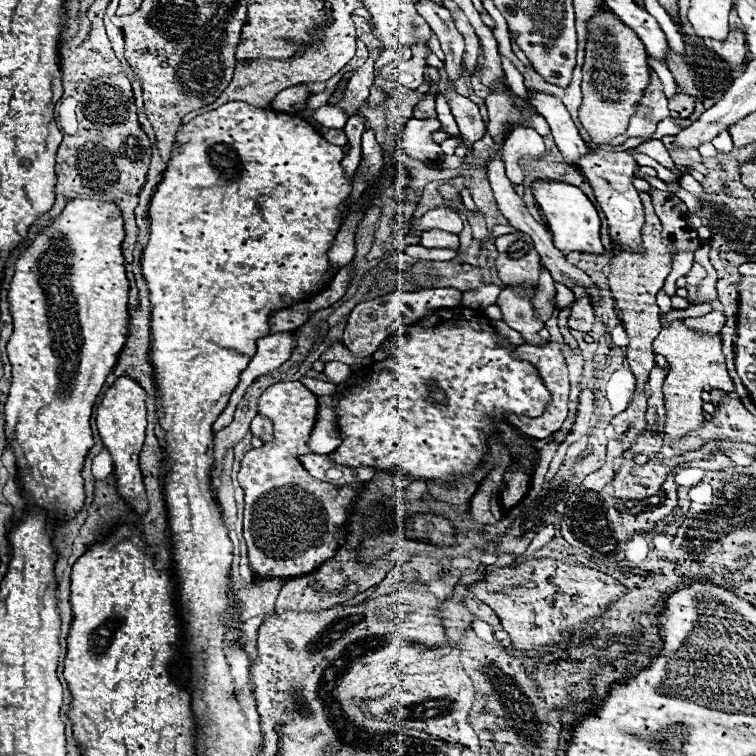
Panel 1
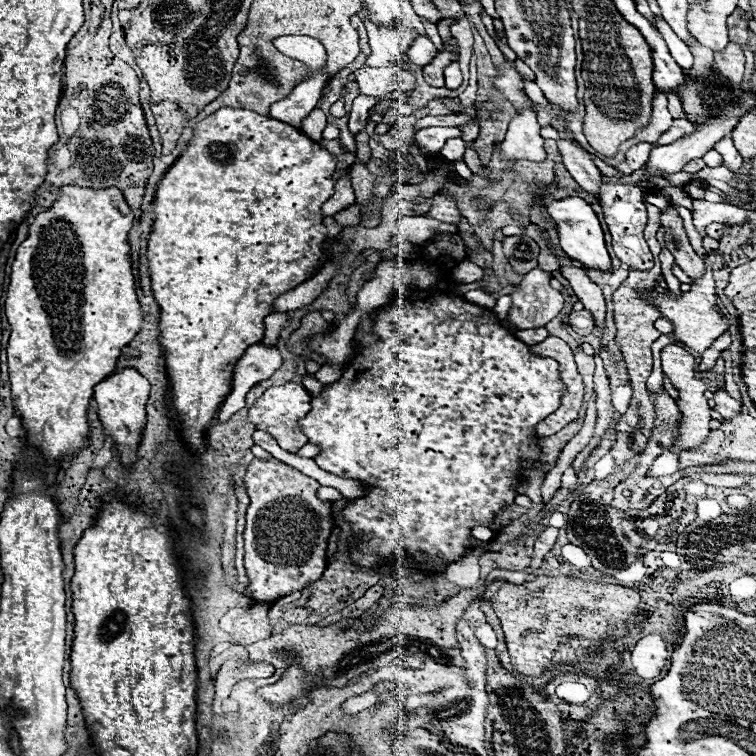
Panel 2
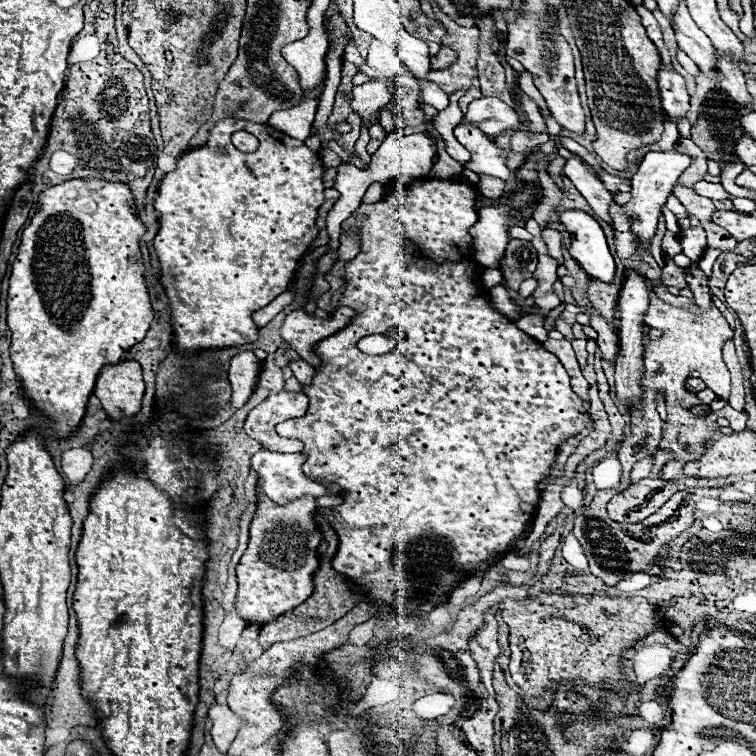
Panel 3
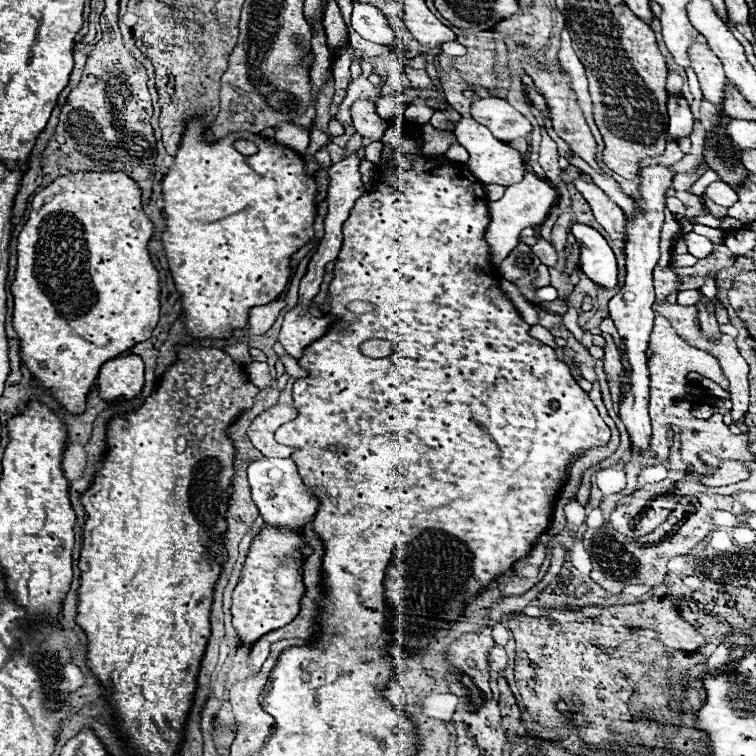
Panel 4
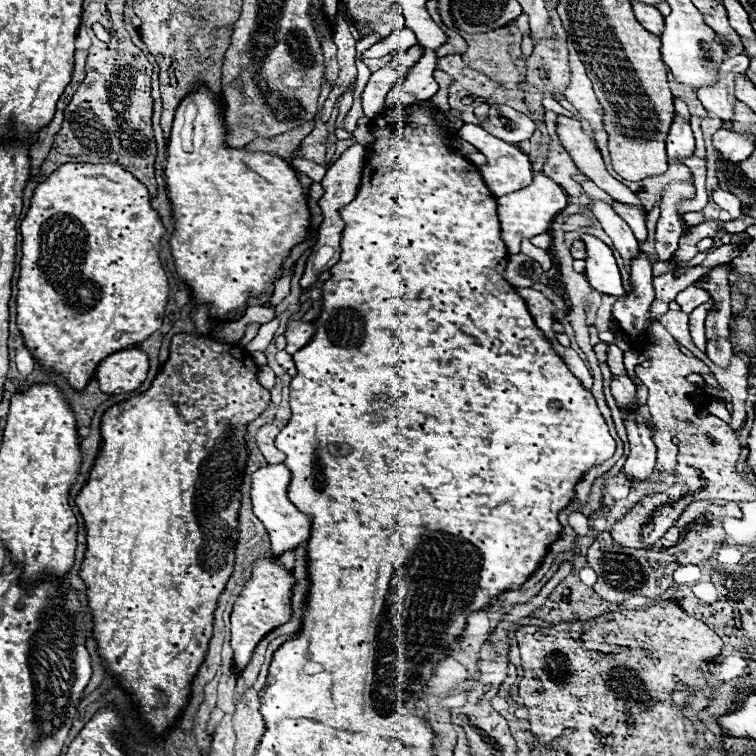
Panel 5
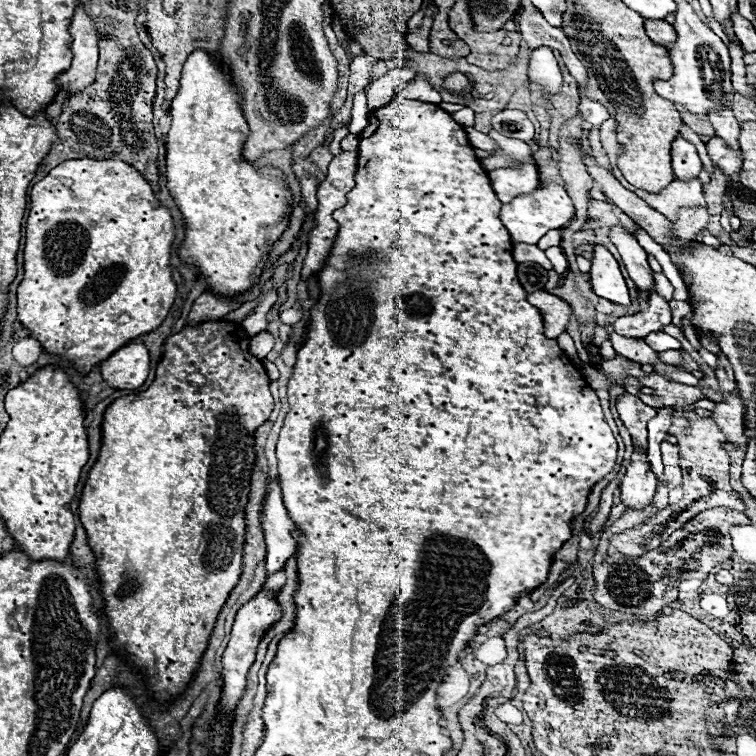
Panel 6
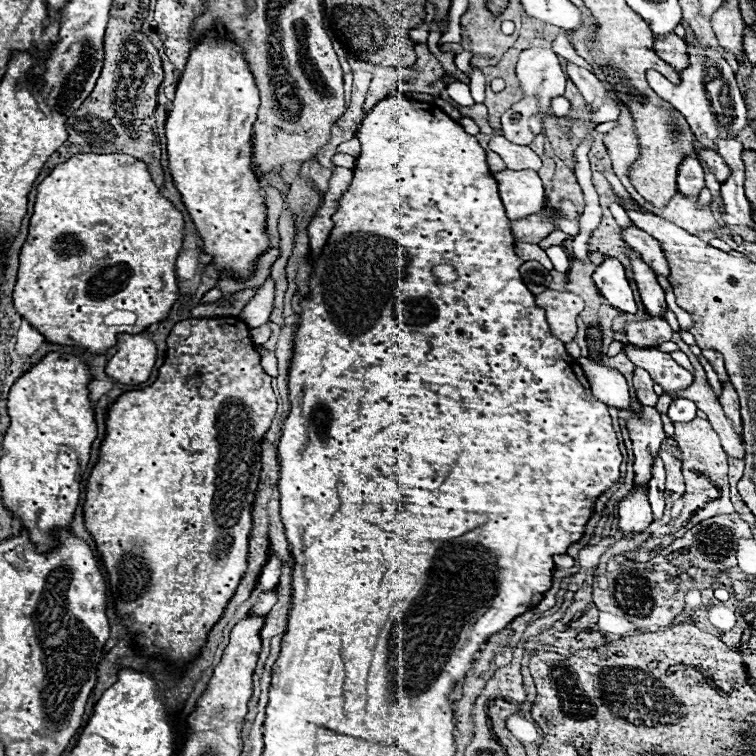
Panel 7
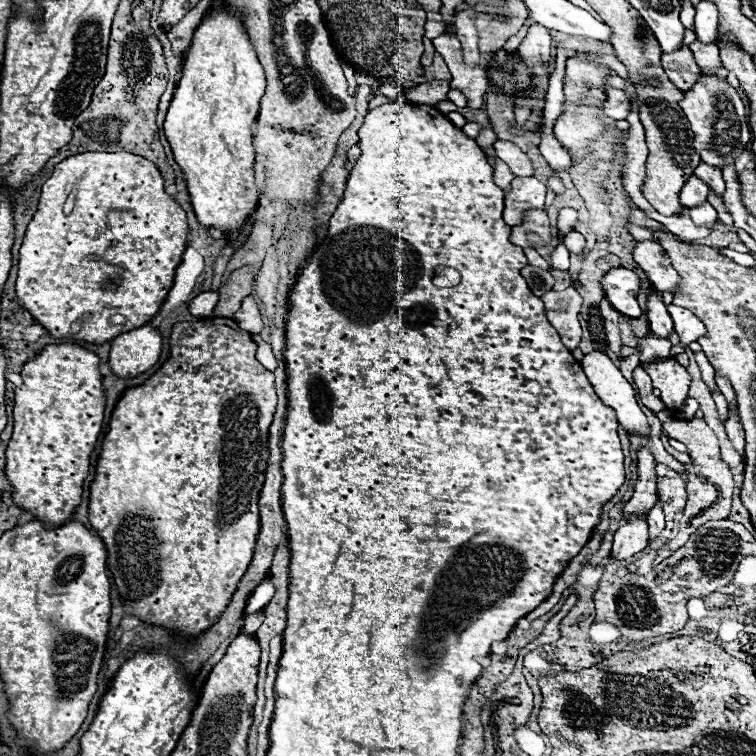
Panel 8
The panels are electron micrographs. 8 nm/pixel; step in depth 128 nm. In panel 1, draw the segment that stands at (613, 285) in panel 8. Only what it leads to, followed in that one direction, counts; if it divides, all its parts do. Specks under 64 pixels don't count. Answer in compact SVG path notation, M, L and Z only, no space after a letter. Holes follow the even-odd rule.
M536 180L532 184L536 202L548 220L548 228L554 236L554 244L558 250L570 252L584 252L584 254L604 254L604 246L600 242L600 218L594 204L586 198L586 194L570 184L564 182L544 182Z

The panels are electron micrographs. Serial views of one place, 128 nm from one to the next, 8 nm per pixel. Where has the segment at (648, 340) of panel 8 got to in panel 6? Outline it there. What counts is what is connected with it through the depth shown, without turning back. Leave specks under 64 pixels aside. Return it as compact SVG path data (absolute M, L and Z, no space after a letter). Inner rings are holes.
M652 292L646 312L640 312L634 316L622 316L612 326L614 326L614 332L618 332L620 336L642 340L650 332L662 332L664 326L668 324L672 324L670 306L662 296Z

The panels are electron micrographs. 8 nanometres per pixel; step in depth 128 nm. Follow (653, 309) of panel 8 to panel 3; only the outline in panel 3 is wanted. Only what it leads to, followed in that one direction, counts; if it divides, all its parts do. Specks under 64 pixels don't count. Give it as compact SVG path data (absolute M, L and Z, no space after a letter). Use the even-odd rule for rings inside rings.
M570 158L564 166L566 176L572 180L572 184L580 190L580 194L588 200L588 204L592 206L594 214L604 220L606 224L612 224L612 218L608 214L610 206L612 206L612 192L608 192L604 188L604 184L576 158Z

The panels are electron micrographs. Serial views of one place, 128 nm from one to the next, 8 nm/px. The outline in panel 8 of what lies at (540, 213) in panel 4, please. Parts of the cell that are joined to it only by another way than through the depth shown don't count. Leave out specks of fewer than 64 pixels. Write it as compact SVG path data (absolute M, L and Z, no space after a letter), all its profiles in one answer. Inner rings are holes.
M572 230L572 232L568 232L568 234L566 234L566 238L564 238L564 246L568 248L568 252L570 252L570 254L580 256L580 254L584 252L584 248L586 248L586 242L584 242L584 236L582 236L580 232Z

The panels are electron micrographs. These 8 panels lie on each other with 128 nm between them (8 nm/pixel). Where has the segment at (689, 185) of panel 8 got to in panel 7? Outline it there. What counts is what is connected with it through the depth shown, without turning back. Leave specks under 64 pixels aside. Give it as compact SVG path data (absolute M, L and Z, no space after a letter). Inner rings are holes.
M690 156L680 164L678 192L684 192L684 196L700 196L702 188L704 188L704 170L700 166L700 160Z

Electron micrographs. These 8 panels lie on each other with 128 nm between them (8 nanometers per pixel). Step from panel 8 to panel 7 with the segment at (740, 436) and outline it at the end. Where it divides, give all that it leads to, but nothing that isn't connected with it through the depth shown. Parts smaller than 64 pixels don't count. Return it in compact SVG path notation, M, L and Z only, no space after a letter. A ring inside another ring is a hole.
M726 382L726 384L724 384L724 388L722 388L720 404L724 406L724 412L726 412L728 420L730 420L730 424L732 424L734 428L740 428L740 426L742 426L742 420L740 420L738 394L736 394L736 390L732 388L732 384L730 384L730 382Z

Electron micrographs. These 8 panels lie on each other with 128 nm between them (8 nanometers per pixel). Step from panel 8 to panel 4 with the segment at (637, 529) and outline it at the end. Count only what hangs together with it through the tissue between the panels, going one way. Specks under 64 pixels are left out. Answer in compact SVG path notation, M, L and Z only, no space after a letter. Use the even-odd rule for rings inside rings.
M652 164L642 168L640 172L642 184L640 184L640 196L642 202L638 204L638 212L626 220L628 226L628 240L626 240L626 284L620 288L620 292L610 300L610 318L614 320L618 334L622 336L622 350L624 358L622 364L626 368L626 374L622 378L622 402L620 402L620 418L628 428L630 444L638 452L646 452L650 448L650 436L652 426L648 418L648 368L646 368L646 350L648 350L648 338L654 324L654 312L652 304L654 298L654 286L652 286L652 270L658 264L660 252L658 252L658 238L660 228L664 222L664 200L666 190L672 184L672 170L660 164Z

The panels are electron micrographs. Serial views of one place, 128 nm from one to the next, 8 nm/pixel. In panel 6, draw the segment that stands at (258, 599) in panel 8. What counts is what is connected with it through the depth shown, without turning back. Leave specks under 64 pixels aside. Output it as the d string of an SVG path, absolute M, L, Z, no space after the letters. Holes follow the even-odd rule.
M278 476L268 480L268 492L262 504L260 512L262 530L266 536L266 572L276 574L280 568L284 568L286 560L296 552L296 540L292 538L294 522L288 518L288 512L282 504L282 492Z

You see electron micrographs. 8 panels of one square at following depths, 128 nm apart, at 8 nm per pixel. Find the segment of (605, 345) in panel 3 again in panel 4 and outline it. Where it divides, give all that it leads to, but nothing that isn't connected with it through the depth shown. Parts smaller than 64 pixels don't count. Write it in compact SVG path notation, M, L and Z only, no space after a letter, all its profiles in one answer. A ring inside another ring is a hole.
M602 334L602 336L606 338L604 370L606 370L606 374L608 374L610 378L622 378L622 376L624 376L624 366L622 366L622 362L620 362L620 354L618 354L618 350L616 350L616 346L614 346L614 340L612 340L610 334Z

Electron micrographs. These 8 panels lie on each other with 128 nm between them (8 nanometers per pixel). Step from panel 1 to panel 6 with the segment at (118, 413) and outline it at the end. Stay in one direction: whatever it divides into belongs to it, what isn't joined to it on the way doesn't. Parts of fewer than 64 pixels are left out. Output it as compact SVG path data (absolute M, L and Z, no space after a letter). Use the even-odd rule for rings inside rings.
M126 344L100 364L102 378L118 390L132 390L146 382L150 372L150 356L146 344Z

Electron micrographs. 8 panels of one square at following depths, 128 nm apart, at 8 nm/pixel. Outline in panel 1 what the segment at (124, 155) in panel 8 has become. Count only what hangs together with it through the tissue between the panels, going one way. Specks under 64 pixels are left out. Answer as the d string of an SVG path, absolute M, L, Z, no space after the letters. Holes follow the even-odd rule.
M72 198L66 208L62 210L60 216L56 216L50 224L46 224L38 236L30 242L30 246L18 256L14 264L14 278L10 284L8 292L8 304L10 304L10 314L14 318L14 332L6 344L6 352L10 358L12 366L12 386L8 400L4 404L4 414L6 414L6 438L10 440L8 446L16 454L16 468L20 472L22 486L30 494L30 504L38 504L50 520L62 522L72 518L84 504L84 480L80 476L84 456L86 452L94 446L92 440L92 430L90 430L90 416L92 416L92 406L106 382L106 376L114 370L116 360L120 350L124 348L126 336L128 336L128 326L130 326L130 316L128 316L128 278L126 278L126 268L124 268L124 256L122 256L122 240L124 240L124 220L122 212L114 202L100 202L100 200L90 200L90 198Z

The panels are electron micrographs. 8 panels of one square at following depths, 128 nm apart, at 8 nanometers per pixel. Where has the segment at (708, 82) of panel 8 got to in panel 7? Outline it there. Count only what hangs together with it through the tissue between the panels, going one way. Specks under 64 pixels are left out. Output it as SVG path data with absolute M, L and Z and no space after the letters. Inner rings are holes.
M694 42L692 46L688 46L688 56L690 56L690 64L688 68L680 74L682 82L678 86L674 86L663 75L655 70L649 70L646 73L646 79L649 86L664 100L668 100L678 112L682 112L694 132L694 136L700 142L700 148L708 148L708 150L718 150L716 148L716 140L718 138L728 138L728 136L738 136L742 132L742 128L746 126L746 104L740 96L736 78L730 70L730 66L726 64L726 60L720 56L720 52L708 48L704 50L698 42ZM720 80L722 88L716 92L714 88L706 88L708 82Z

